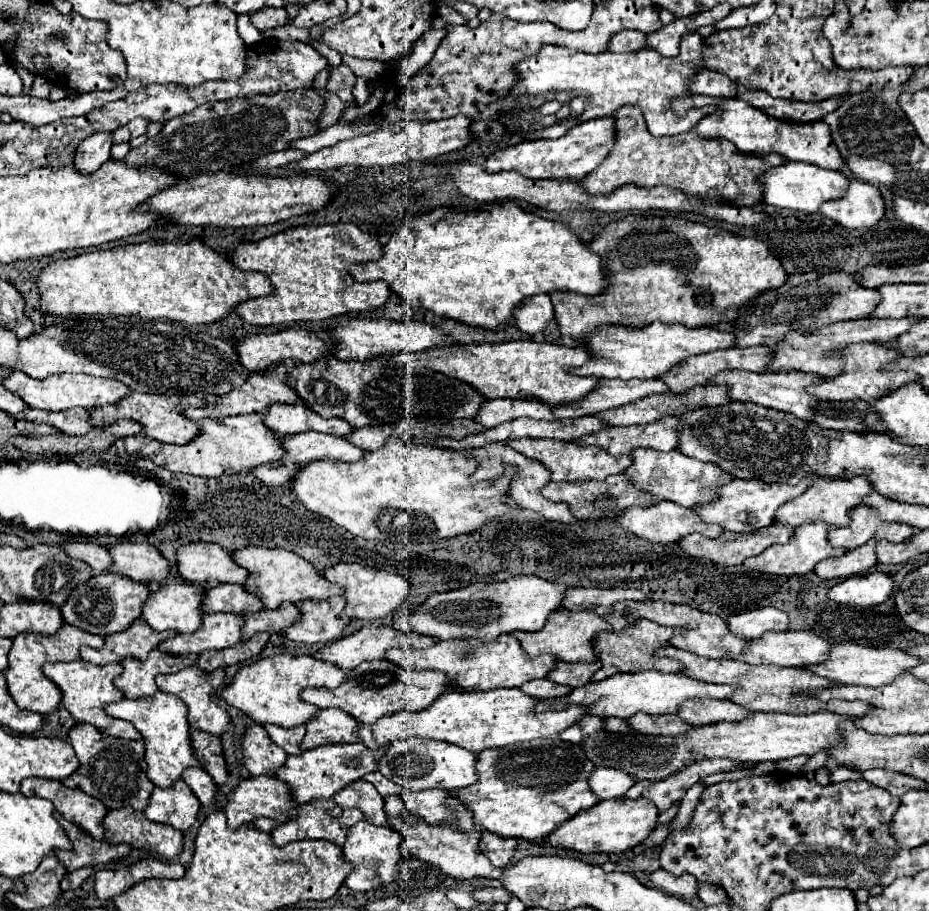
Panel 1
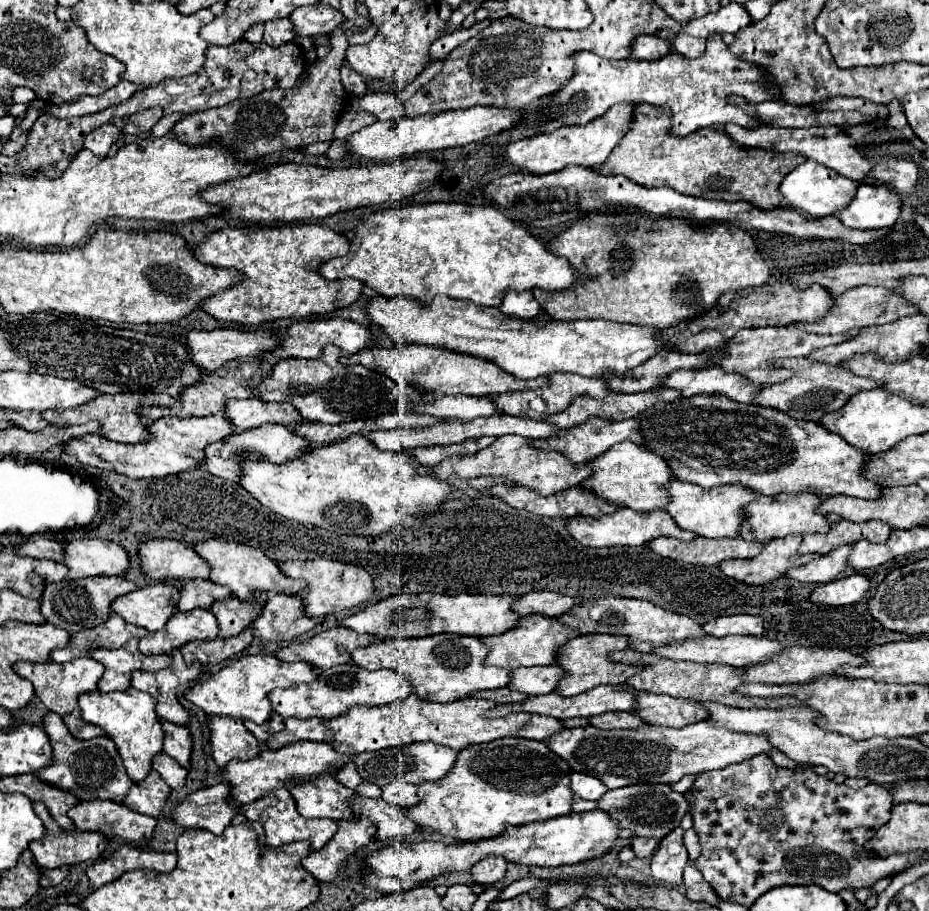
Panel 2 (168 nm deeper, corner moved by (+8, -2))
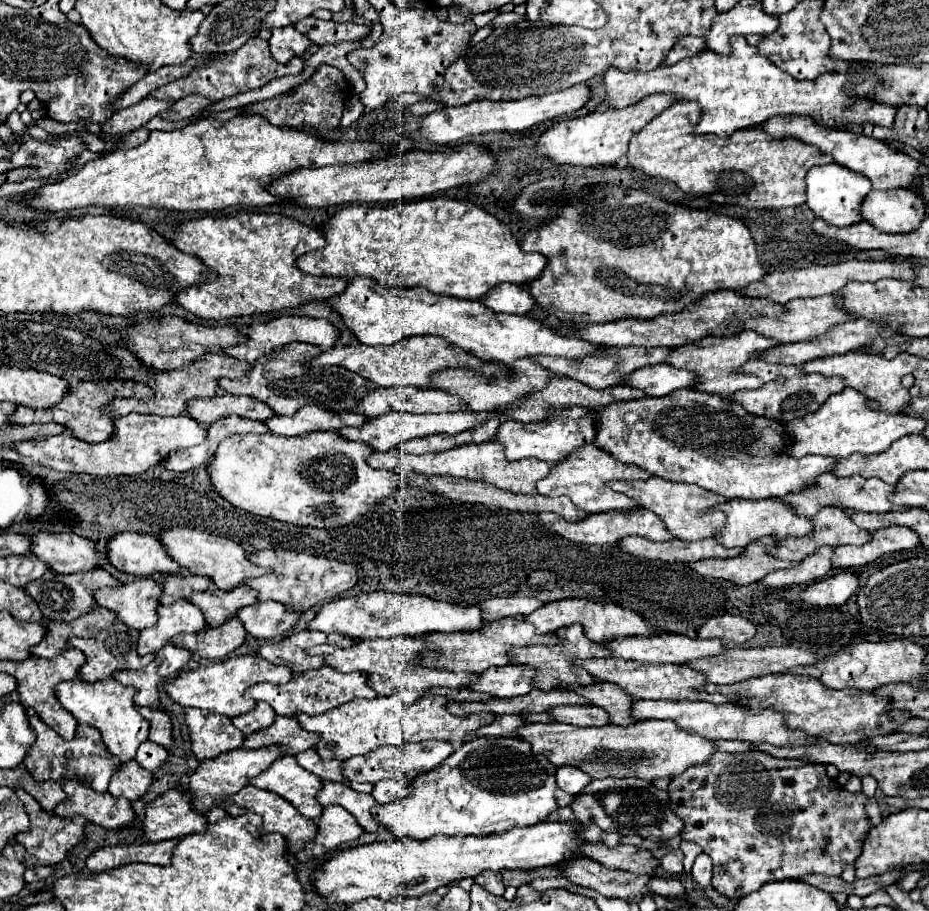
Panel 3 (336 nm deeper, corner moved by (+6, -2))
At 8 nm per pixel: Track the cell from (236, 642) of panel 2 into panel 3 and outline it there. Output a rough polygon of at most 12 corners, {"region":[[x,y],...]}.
{"region":[[233,617],[217,629],[175,635],[171,643],[217,661],[245,641]]}

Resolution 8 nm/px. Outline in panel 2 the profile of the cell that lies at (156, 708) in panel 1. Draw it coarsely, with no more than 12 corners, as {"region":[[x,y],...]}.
{"region":[[133,687],[81,693],[81,717],[139,783],[163,751],[153,699]]}

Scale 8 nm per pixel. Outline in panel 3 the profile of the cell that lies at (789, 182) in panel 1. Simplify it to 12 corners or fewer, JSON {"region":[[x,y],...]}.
{"region":[[837,163],[805,175],[807,205],[839,227],[861,221],[871,191]]}

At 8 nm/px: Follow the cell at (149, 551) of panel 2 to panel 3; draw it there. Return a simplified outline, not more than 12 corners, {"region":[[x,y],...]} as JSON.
{"region":[[119,533],[109,561],[125,573],[187,575],[153,535]]}

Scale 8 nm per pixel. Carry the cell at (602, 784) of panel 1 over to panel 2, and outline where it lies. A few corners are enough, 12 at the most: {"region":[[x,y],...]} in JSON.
{"region":[[571,773],[571,791],[597,801],[607,791],[599,779]]}

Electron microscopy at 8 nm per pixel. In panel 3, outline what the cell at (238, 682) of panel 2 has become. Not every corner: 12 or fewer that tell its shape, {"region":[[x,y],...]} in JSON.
{"region":[[239,655],[181,673],[163,687],[183,707],[237,717],[259,681],[287,683],[289,667]]}

